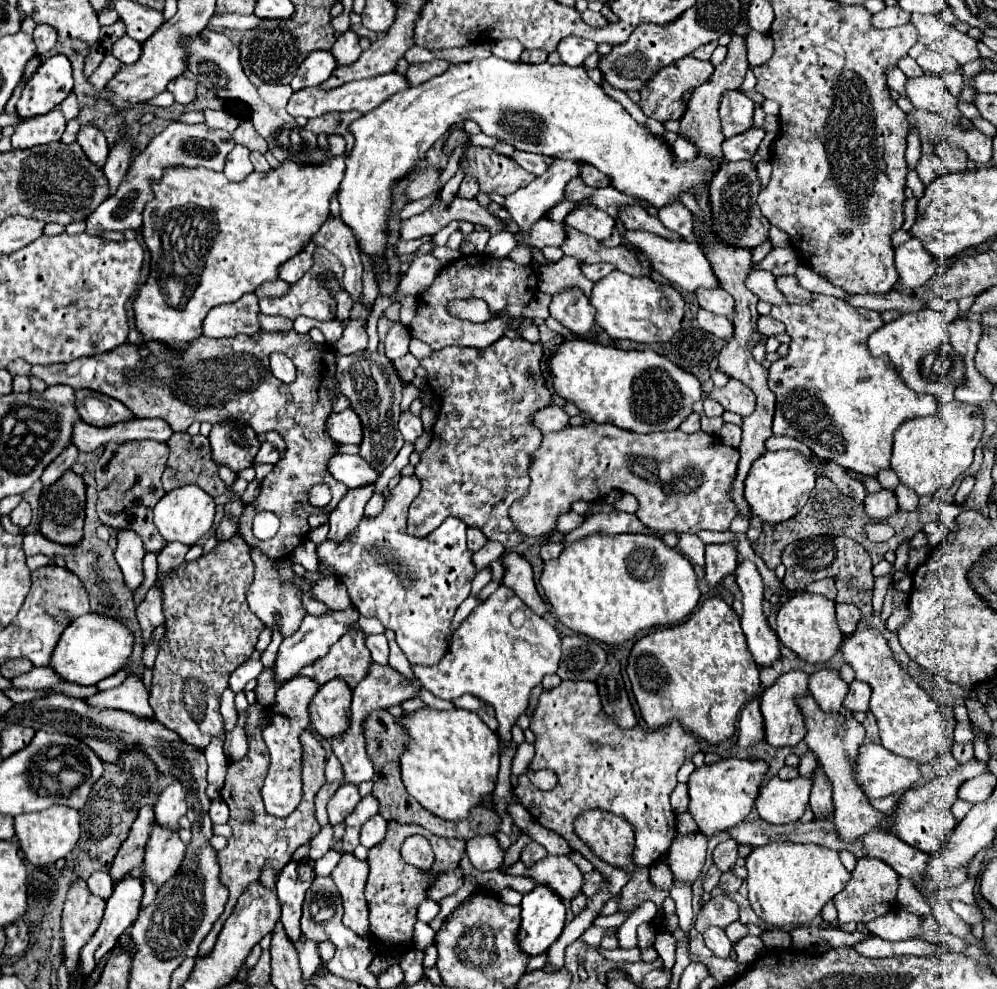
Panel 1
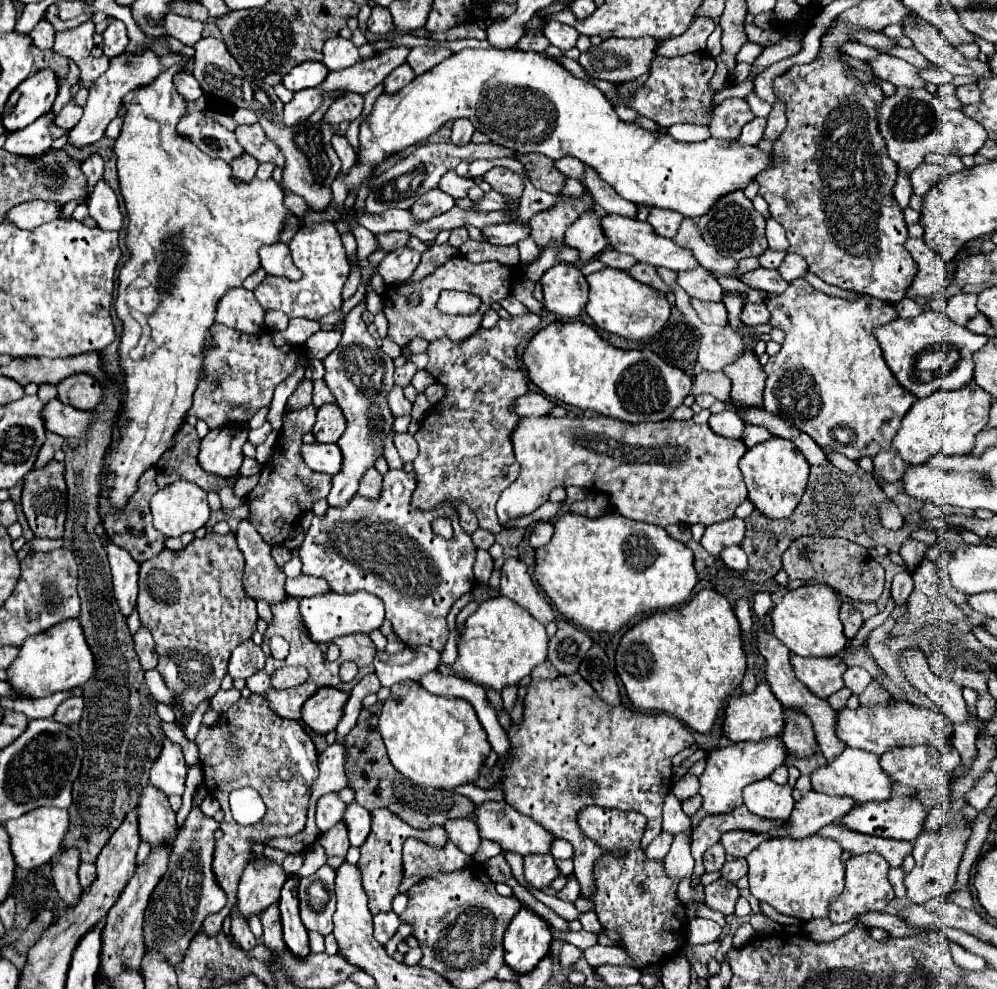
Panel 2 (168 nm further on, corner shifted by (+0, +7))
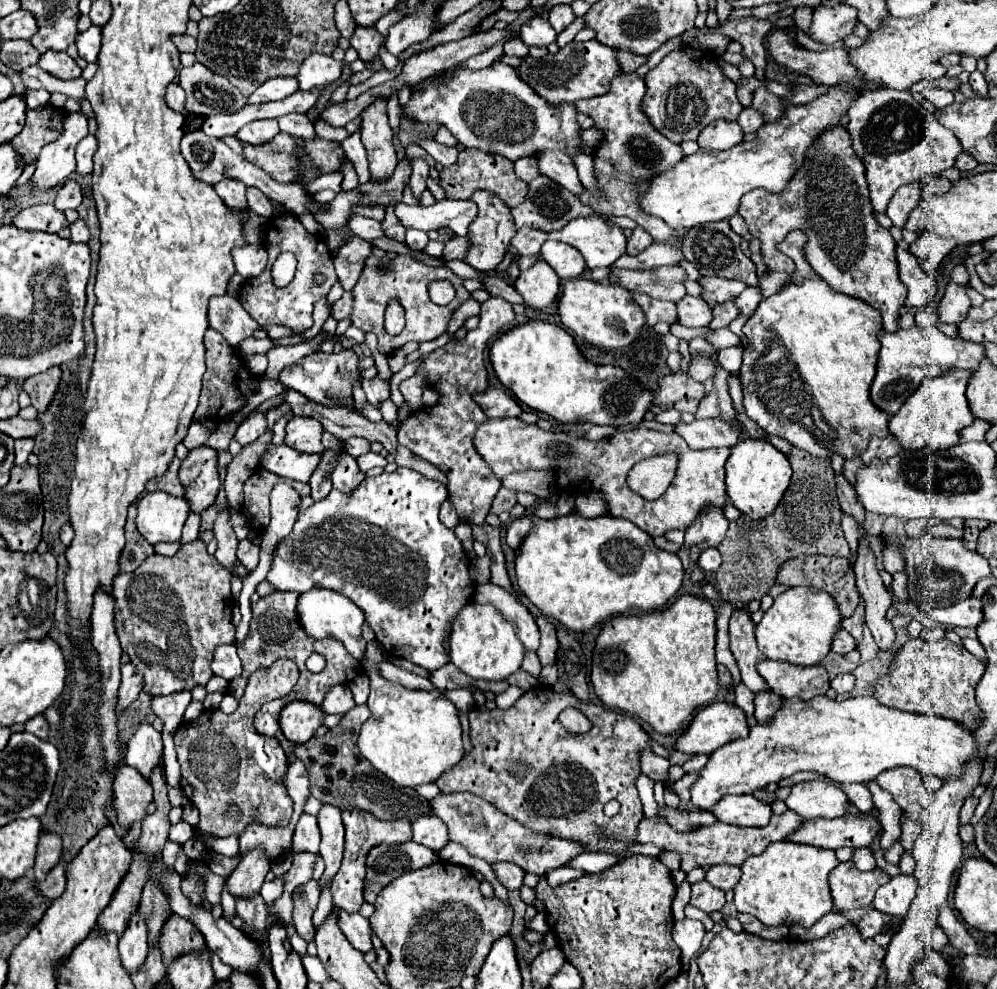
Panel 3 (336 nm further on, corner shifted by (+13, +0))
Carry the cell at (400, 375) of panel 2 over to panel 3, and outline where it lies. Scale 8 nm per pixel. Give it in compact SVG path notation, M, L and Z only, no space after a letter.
M398 348L392 354L388 354L386 360L388 360L388 366L390 366L392 372L400 372L404 368L404 364L406 364L406 354Z

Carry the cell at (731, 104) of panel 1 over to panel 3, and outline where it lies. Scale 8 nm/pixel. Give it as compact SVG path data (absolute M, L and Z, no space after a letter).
M716 120L714 124L708 124L698 138L700 148L704 150L726 150L744 140L742 128L738 122L728 122L728 120Z

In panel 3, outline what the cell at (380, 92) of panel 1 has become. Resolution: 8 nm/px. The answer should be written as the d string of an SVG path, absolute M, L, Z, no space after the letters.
M254 120L246 126L242 126L238 132L236 132L236 138L244 144L266 144L270 142L276 134L278 134L278 120Z

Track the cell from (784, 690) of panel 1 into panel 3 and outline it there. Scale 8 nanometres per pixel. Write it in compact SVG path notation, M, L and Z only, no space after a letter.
M714 702L702 708L690 726L676 738L674 748L682 754L712 754L730 740L744 738L748 722L738 706Z

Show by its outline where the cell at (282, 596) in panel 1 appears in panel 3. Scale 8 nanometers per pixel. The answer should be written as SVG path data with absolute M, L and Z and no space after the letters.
M222 508L214 520L214 536L218 540L218 550L216 550L216 560L226 566L228 570L232 568L232 564L238 560L236 558L236 546L238 546L238 538L232 530L232 522L230 522L230 510Z

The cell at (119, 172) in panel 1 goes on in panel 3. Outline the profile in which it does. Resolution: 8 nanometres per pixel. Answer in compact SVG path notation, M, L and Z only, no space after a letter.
M76 220L70 226L70 240L74 240L74 242L86 242L88 240L88 226L82 220Z

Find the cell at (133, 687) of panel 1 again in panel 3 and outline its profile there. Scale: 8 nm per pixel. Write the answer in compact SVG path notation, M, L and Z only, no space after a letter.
M34 716L34 720L28 720L28 722L24 724L24 732L30 732L30 734L34 734L36 738L46 740L46 738L48 738L48 724L46 724L44 716Z

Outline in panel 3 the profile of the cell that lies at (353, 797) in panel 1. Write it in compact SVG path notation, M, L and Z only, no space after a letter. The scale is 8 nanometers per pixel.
M302 814L298 824L296 824L296 830L294 830L294 836L292 836L292 848L290 852L312 852L316 854L318 852L318 822L316 822L316 816L308 816L308 814Z

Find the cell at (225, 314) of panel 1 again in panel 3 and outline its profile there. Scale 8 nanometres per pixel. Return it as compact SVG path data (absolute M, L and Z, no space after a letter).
M212 296L208 306L208 322L220 332L230 346L238 346L244 338L250 338L254 330L262 328L256 320L252 320L240 302L230 296Z

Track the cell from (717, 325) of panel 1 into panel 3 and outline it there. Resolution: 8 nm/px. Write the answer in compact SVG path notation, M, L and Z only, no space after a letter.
M684 296L678 304L678 322L688 328L708 326L712 320L712 310L706 302L694 296Z

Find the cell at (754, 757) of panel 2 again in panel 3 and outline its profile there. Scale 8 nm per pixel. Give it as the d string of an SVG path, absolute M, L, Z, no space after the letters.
M816 696L814 700L806 700L806 704L802 704L802 700L784 700L782 708L768 722L750 724L746 738L732 740L710 754L698 782L692 786L692 804L700 810L708 810L726 794L752 794L754 790L790 778L796 772L816 772L838 782L868 782L884 770L910 766L922 776L936 776L940 780L960 778L966 764L972 762L976 754L978 740L960 724L954 724L954 720L898 712L878 704L872 696L848 698L844 702Z

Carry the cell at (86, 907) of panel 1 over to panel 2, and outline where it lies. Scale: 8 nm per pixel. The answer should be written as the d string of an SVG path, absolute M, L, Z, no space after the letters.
M75 847L63 851L59 861L53 863L53 881L59 891L59 897L65 901L67 907L75 907L83 893L77 871L79 871L79 851Z

